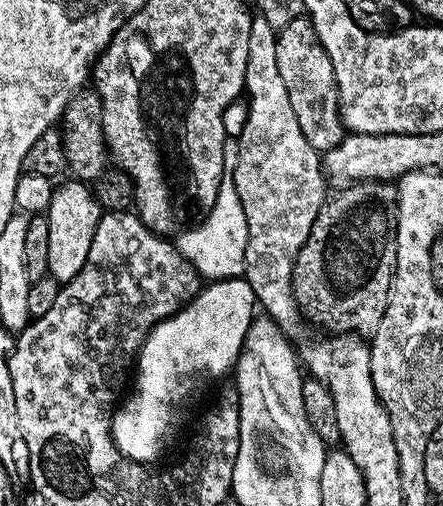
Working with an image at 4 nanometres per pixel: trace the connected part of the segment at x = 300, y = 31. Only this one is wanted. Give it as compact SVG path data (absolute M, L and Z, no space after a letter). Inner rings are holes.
M294 19L285 28L277 31L276 52L278 73L282 73L282 82L286 84L286 93L290 97L294 117L298 117L298 129L302 129L302 137L310 141L315 151L323 153L334 149L334 145L344 140L346 128L340 120L340 98L334 77L334 65L326 49L318 41L318 33L311 19Z

